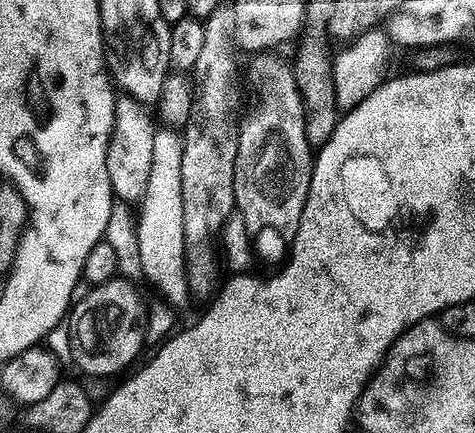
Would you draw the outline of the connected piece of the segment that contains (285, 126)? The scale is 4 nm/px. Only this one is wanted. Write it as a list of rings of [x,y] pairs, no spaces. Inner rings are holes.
[[[275,55],[254,58],[260,101],[255,105],[255,114],[244,121],[242,118],[239,125],[233,191],[241,219],[249,219],[251,213],[261,213],[263,226],[293,235],[301,223],[301,211],[309,195],[315,158],[313,147],[305,135],[305,110],[295,82],[294,68],[281,58],[271,56]]]

